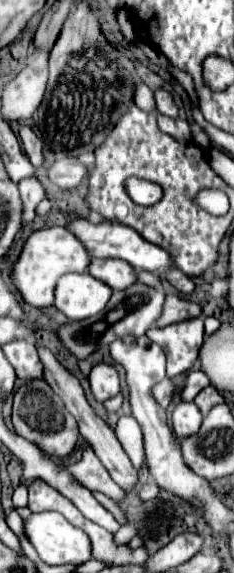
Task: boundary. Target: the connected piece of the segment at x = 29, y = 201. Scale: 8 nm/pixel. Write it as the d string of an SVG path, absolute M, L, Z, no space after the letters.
M27 178L25 182L21 182L19 186L21 192L21 200L23 200L23 214L21 214L21 226L27 226L33 222L35 218L35 208L37 204L45 198L45 192L41 188L41 184L37 182L37 178Z

